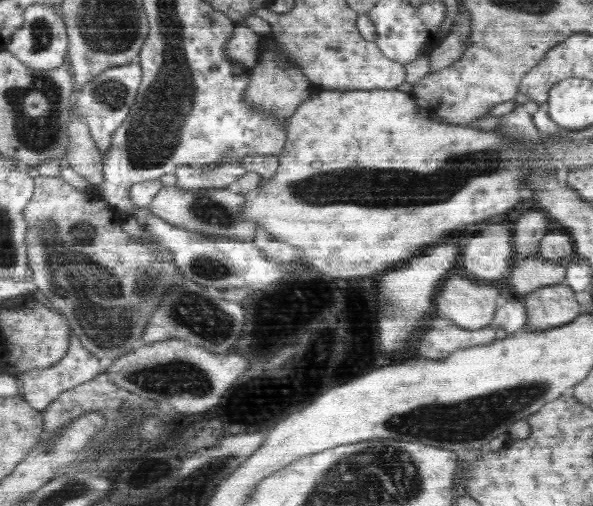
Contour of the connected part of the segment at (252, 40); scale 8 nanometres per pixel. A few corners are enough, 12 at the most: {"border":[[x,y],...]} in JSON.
{"border":[[241,23],[224,46],[228,59],[250,70],[260,35]]}

